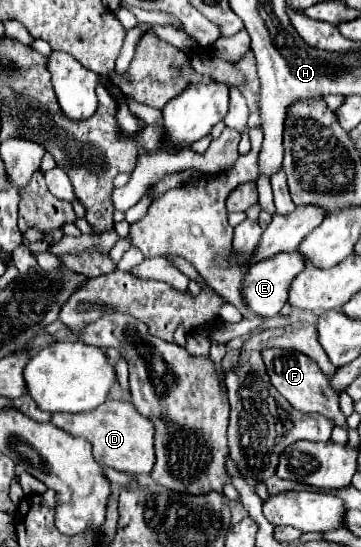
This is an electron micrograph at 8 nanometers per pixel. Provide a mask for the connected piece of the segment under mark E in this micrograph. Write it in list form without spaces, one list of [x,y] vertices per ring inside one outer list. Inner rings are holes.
[[[279,253],[277,257],[271,257],[269,261],[259,261],[257,265],[249,267],[243,277],[241,283],[241,295],[249,307],[249,311],[257,317],[263,319],[271,319],[277,317],[281,307],[285,305],[285,293],[289,291],[289,281],[293,281],[293,277],[297,277],[297,273],[301,273],[301,269],[305,269],[305,265],[301,265],[301,257],[297,257],[297,253]]]

